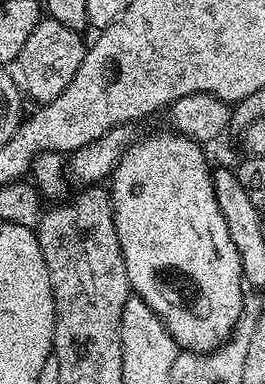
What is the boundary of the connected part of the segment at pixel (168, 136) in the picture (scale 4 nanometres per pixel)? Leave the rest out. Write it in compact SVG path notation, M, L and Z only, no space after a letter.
M165 127L157 133L148 133L145 137L137 136L132 146L122 155L122 159L118 159L118 163L112 168L110 178L114 227L118 231L118 243L122 247L122 259L126 263L126 275L131 292L141 297L146 307L150 307L150 311L154 311L154 315L162 319L162 323L176 340L177 346L189 353L213 353L219 345L223 345L236 332L236 324L239 323L240 316L246 312L246 305L244 305L246 282L242 271L242 259L238 255L238 247L234 247L234 239L230 239L226 219L222 219L222 207L218 207L218 199L214 195L212 182L214 169L213 166L208 166L208 157L204 154L204 149L205 146L195 141L193 137L187 137Z

